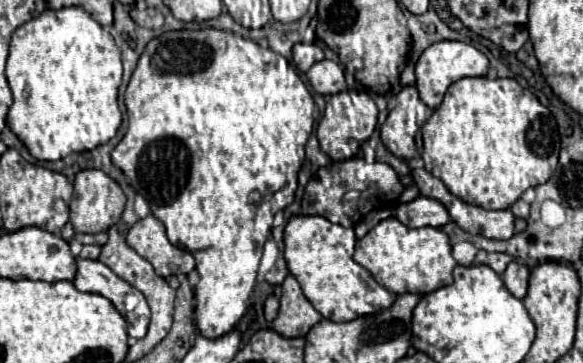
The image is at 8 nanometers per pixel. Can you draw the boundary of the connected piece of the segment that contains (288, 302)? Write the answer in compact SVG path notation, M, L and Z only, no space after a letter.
M288 275L282 283L280 313L274 321L274 331L284 337L304 337L320 321L322 315L304 297L296 277Z

